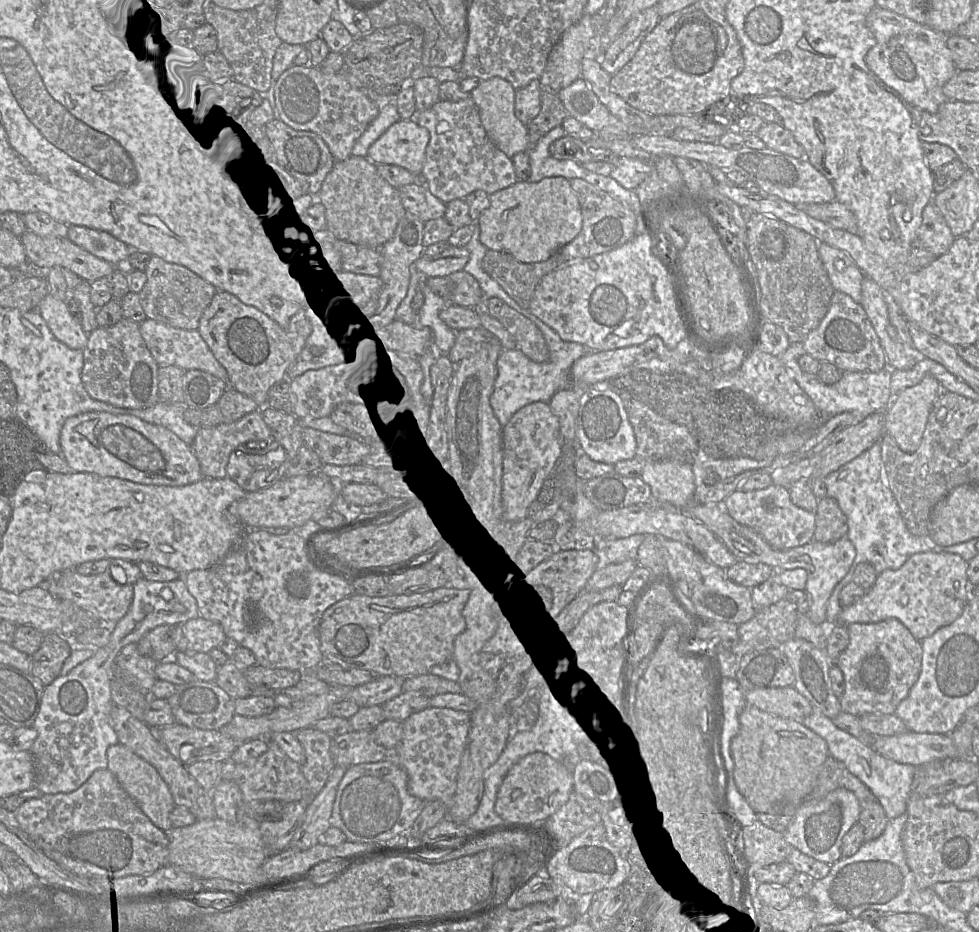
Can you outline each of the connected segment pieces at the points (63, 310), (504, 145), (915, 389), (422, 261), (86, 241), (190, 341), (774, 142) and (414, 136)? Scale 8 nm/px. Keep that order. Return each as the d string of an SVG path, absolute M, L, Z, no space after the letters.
M48 294L37 310L58 341L71 349L84 350L88 342L88 334L70 313L66 302Z
M500 77L481 81L470 93L471 99L479 110L488 137L510 159L519 152L528 152L529 150L527 126L515 115L515 94L516 89L511 83Z
M926 375L920 383L893 397L885 413L884 432L894 439L903 452L913 453L919 448L929 414L942 391L940 383L933 376Z
M447 246L433 257L421 256L414 262L414 269L425 278L447 277L452 273L462 271L469 261L469 251L464 248Z
M72 225L67 238L77 246L112 265L128 259L130 247L110 233L85 226Z
M146 318L139 323L140 333L159 366L177 366L184 370L202 370L223 380L230 387L227 370L218 362L198 330L185 330Z
M764 123L755 134L769 149L796 159L805 158L803 147L781 123Z
M399 120L369 148L366 158L375 166L398 166L421 174L429 131L415 120Z

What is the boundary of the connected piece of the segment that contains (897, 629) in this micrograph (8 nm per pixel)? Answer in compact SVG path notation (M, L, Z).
M897 619L877 623L847 625L849 644L836 665L843 673L845 690L840 698L841 711L861 716L894 714L920 676L922 644Z

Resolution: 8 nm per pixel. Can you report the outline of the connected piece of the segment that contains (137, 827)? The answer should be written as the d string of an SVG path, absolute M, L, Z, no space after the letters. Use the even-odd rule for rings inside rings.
M107 768L95 770L86 782L73 792L46 794L25 801L14 812L14 817L19 827L45 855L80 879L116 879L129 875L146 875L153 873L167 861L167 833L151 822Z

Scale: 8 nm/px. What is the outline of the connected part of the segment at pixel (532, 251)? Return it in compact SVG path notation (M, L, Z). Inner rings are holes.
M546 178L537 183L516 182L489 195L490 205L478 219L481 244L512 256L521 263L538 263L572 242L581 232L583 217L570 181Z

